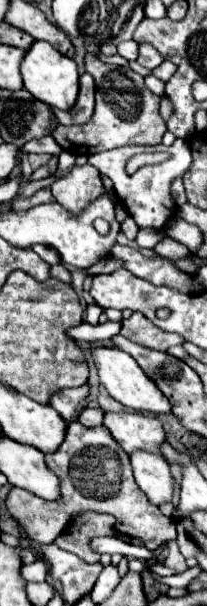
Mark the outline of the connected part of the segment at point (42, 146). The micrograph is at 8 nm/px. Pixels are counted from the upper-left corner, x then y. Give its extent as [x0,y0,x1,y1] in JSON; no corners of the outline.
[17,136,61,166]

